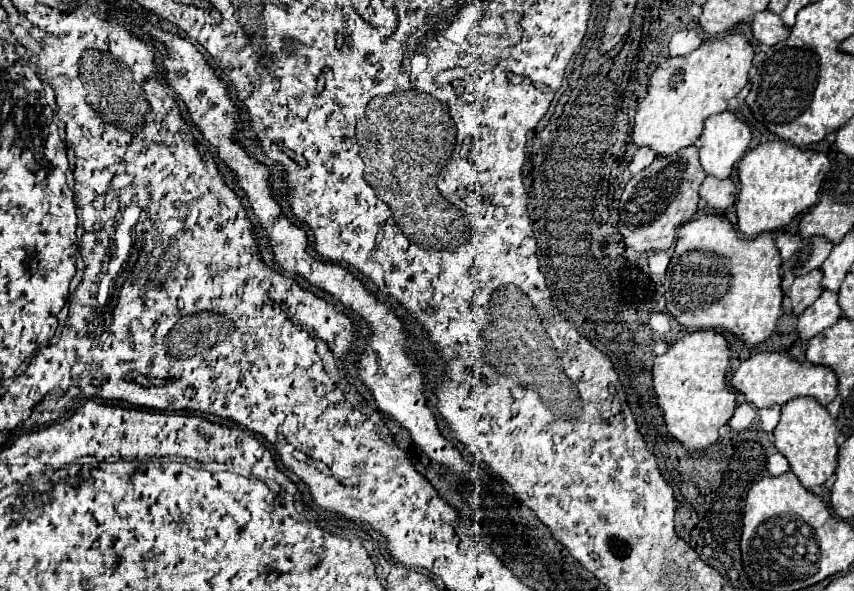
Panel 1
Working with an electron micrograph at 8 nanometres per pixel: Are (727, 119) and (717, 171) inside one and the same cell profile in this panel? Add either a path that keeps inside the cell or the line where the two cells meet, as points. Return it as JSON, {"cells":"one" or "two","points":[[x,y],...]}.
{"cells":"one","points":[[721,162]]}

